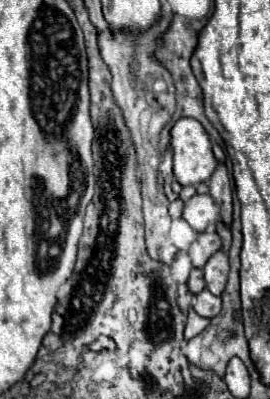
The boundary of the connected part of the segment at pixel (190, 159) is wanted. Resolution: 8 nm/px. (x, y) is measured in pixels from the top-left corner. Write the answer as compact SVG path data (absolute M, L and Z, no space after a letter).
M183 117L171 131L173 173L181 185L197 185L207 181L217 167L207 131L197 119Z

